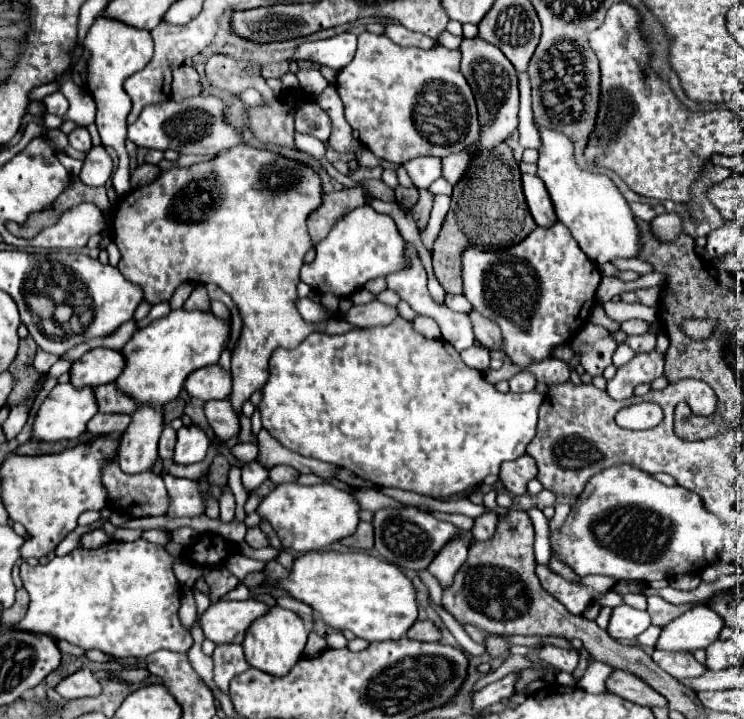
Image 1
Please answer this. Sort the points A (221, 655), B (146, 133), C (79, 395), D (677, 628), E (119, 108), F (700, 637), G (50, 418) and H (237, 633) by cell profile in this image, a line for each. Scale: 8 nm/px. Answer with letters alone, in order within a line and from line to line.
A
B
C G
D F
E
H

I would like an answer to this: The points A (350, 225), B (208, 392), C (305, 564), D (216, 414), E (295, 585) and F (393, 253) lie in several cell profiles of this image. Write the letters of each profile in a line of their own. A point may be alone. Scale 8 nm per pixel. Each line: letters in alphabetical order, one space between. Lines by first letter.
A F
B
C E
D

